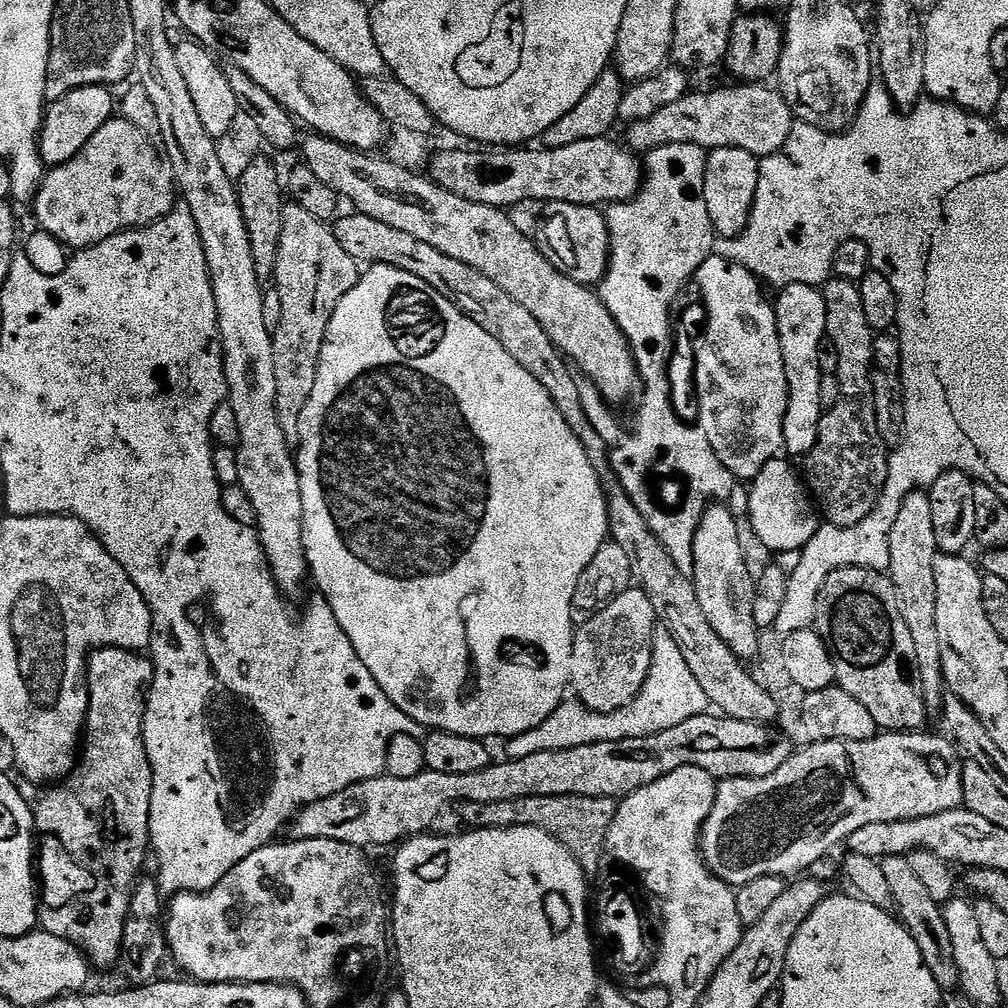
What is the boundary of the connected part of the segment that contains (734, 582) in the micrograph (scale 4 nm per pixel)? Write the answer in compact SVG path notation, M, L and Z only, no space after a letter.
M716 502L705 507L694 534L694 570L691 578L696 585L702 614L710 618L710 626L718 630L718 638L722 638L722 642L734 650L739 660L752 662L759 654L758 638L761 629L755 624L753 600L756 584L754 576L748 573L748 560L740 545L739 526L738 520L723 503Z

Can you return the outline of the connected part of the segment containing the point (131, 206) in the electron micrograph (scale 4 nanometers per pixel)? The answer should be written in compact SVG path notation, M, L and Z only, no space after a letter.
M109 118L100 125L99 130L92 135L86 142L86 146L74 158L70 158L64 164L55 165L51 169L52 172L40 184L40 189L36 192L36 220L43 231L49 232L54 238L58 238L61 242L72 250L79 250L82 248L89 248L91 244L101 244L107 236L115 236L116 233L134 228L143 228L149 224L154 223L156 220L161 220L167 212L172 211L174 205L178 200L178 192L174 187L174 173L166 163L165 157L156 153L156 148L151 144L149 133L143 132L138 126L134 126L126 119L123 118Z

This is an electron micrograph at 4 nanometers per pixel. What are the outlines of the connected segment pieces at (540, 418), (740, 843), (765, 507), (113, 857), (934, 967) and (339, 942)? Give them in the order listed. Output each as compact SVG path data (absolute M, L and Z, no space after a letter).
M374 264L361 275L358 283L340 299L332 311L332 317L324 335L324 345L320 351L320 361L314 378L314 390L310 390L310 398L300 415L299 444L300 452L298 448L294 459L296 469L300 471L302 510L304 511L304 553L308 559L311 579L316 579L316 584L320 587L319 595L327 600L329 606L334 610L334 614L338 618L342 630L346 630L354 650L362 658L362 662L366 662L366 670L370 670L370 674L374 674L378 686L382 686L382 690L390 698L390 702L394 702L394 706L398 706L398 710L402 710L410 718L414 718L414 722L423 724L425 729L453 732L477 738L489 738L488 736L511 738L546 722L566 696L564 693L564 684L566 688L564 648L568 650L573 647L572 616L574 617L574 609L572 599L576 593L576 587L586 566L590 566L594 554L598 554L600 547L609 539L610 533L608 531L608 502L604 495L604 486L600 483L600 476L594 470L582 442L576 437L574 430L566 422L566 418L562 418L558 406L554 406L550 394L546 394L546 390L538 382L538 378L534 378L518 362L514 362L511 354L496 339L490 334L486 334L486 330L482 330L482 326L478 326L478 322L471 320L457 304L453 304L438 290L434 290L434 286L422 282L422 278L418 278L406 270L400 270L389 264Z
M917 730L914 732L889 732L881 731L871 736L868 740L818 740L809 743L809 748L793 751L774 774L765 776L734 776L724 778L716 785L716 801L710 810L710 814L704 823L704 830L700 833L700 851L704 854L704 863L708 869L720 880L727 884L739 886L746 882L754 882L754 878L763 876L782 876L785 878L795 877L797 874L804 874L811 866L812 860L820 860L836 843L847 841L852 832L856 832L862 826L874 822L894 822L895 820L913 820L930 814L945 812L951 808L959 808L964 802L964 774L965 769L960 768L961 753L957 745L947 735L931 736L928 730Z
M777 458L766 462L756 479L750 484L750 506L747 523L752 523L752 532L772 552L793 552L799 553L814 538L818 527L818 512L814 507L814 501L806 487L805 481L787 464L789 461L784 458Z
M105 646L97 648L86 661L86 675L88 678L88 718L86 731L82 736L82 751L78 756L78 763L63 780L55 786L48 786L41 790L29 780L21 779L18 787L22 798L32 806L32 816L36 820L38 833L38 884L42 889L42 903L38 908L38 924L43 931L54 934L69 942L84 953L93 965L104 968L107 964L120 960L120 943L124 937L126 918L130 910L130 898L141 875L140 867L144 864L144 855L150 852L150 798L152 797L152 767L144 749L144 710L146 707L145 689L152 683L152 662L147 655L139 656L136 650Z
M885 856L881 859L881 864L886 882L890 885L897 915L907 931L918 942L923 960L926 962L927 968L934 974L941 993L948 995L954 991L958 992L961 987L960 971L957 968L957 963L952 959L953 946L950 942L949 930L939 901L930 896L930 892L922 883L922 880L910 868L907 857Z
M326 838L313 840L289 839L288 844L273 842L254 850L248 858L235 864L224 878L205 892L178 892L171 897L170 907L166 912L166 935L171 959L176 959L191 979L206 984L290 984L295 989L308 988L312 999L320 996L320 1000L332 1000L336 996L336 988L332 988L332 964L336 964L336 956L344 952L344 948L368 948L368 952L380 952L380 948L390 948L390 908L386 896L380 893L380 884L372 873L372 864L367 860L365 849L355 848L346 842L334 842Z

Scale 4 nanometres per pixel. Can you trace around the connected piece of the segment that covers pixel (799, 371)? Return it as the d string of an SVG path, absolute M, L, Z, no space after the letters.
M791 284L779 289L775 297L776 325L782 342L782 358L786 366L786 382L788 383L788 409L784 415L784 448L787 455L807 457L808 452L818 442L818 430L820 429L820 417L826 411L824 396L820 391L824 388L825 377L819 370L819 352L821 344L825 343L828 331L826 330L826 310L828 304L824 301L824 294L820 288L812 288L808 284Z

